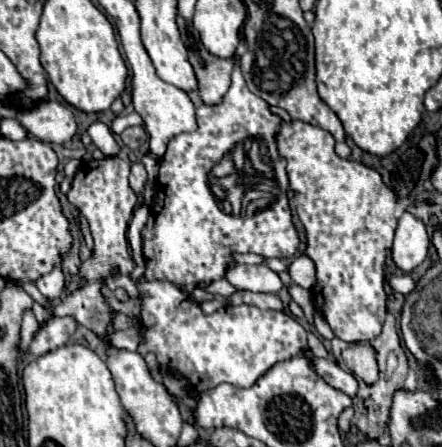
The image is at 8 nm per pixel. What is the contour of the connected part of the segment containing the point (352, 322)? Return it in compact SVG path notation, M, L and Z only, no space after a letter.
M298 119L282 123L276 135L278 153L288 163L290 189L296 193L296 213L306 227L308 249L306 255L316 263L316 285L312 297L330 323L336 337L342 341L372 341L380 335L382 323L386 317L386 293L384 293L384 259L386 251L392 245L396 229L396 195L382 183L382 177L358 161L340 159L334 153L334 137L320 129Z

